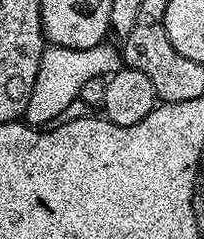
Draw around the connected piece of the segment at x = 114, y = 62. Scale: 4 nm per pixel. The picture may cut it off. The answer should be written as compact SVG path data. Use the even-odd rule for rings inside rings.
M102 43L86 49L68 49L50 44L39 59L39 75L35 75L35 87L31 87L31 99L27 99L24 124L49 127L64 118L72 101L76 102L83 91L83 83L96 77L108 78L123 67L123 53L110 43ZM57 117L57 118L56 118Z

